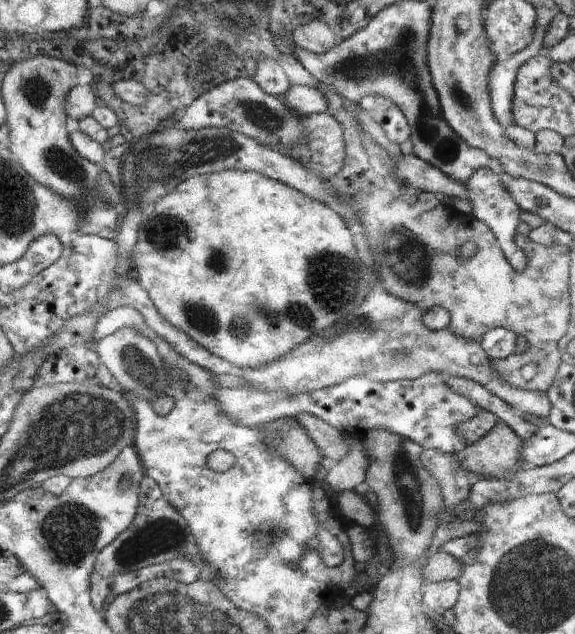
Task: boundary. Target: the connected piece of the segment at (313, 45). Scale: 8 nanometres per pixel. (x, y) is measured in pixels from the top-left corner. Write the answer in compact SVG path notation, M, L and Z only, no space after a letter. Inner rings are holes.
M311 20L307 24L301 24L293 30L295 47L308 50L317 55L324 54L335 46L335 36L332 24Z

